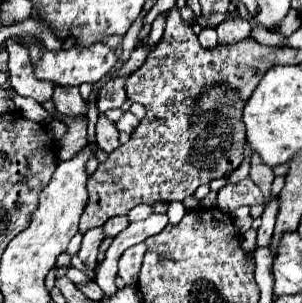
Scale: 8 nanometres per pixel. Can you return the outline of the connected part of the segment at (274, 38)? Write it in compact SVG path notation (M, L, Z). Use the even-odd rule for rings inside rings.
M255 25L255 27L251 29L251 39L255 39L255 41L261 43L261 45L281 45L281 43L285 41L283 35L273 33L273 31L265 29L263 25Z

